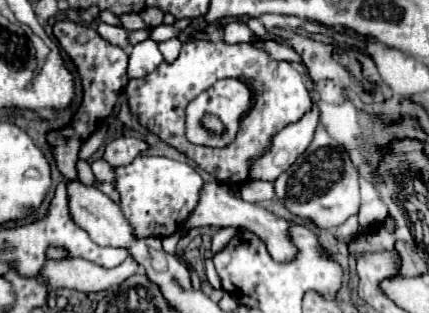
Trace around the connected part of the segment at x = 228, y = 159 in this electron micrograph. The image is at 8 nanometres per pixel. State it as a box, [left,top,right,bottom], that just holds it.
[121,39,313,187]

